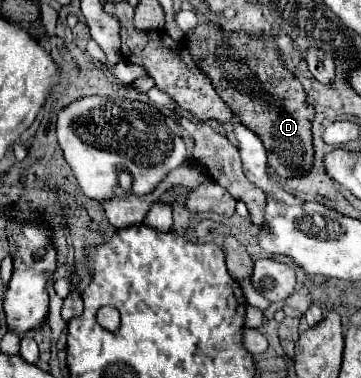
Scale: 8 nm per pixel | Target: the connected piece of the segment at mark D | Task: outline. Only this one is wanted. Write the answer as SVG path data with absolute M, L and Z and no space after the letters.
M200 23L186 33L186 45L194 63L210 77L216 93L234 111L244 127L258 135L268 153L268 165L278 177L302 177L312 169L314 109L306 103L300 81L278 61L274 39L252 39L242 33L226 33L216 23Z

